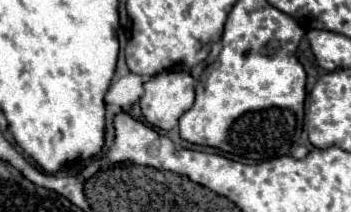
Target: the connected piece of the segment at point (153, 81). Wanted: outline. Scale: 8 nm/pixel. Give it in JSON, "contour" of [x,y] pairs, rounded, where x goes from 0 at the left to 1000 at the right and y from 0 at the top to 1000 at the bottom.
{"contour":[[[459,340],[413,387],[402,528],[425,585],[459,613],[487,613],[521,528],[550,500],[556,377],[538,340]]]}

